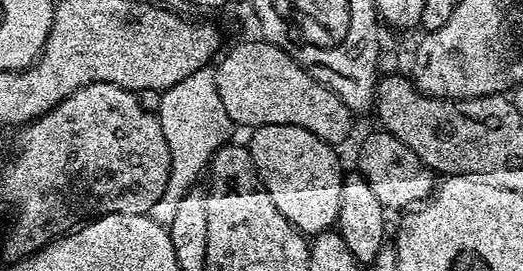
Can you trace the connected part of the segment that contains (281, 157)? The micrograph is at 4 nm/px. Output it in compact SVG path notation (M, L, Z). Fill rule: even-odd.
M265 124L250 131L249 149L255 171L273 196L277 212L285 216L304 236L314 236L338 223L341 208L341 184L345 171L338 162L332 143L305 132L293 124Z

